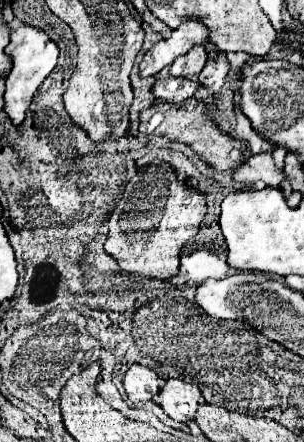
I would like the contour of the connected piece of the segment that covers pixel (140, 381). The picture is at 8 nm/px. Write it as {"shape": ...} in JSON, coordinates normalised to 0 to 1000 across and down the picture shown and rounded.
{"shape":[[[461,821],[428,826],[428,835],[408,848],[408,885],[434,912],[507,903],[520,880],[526,880],[520,848],[507,844],[500,830]]]}

